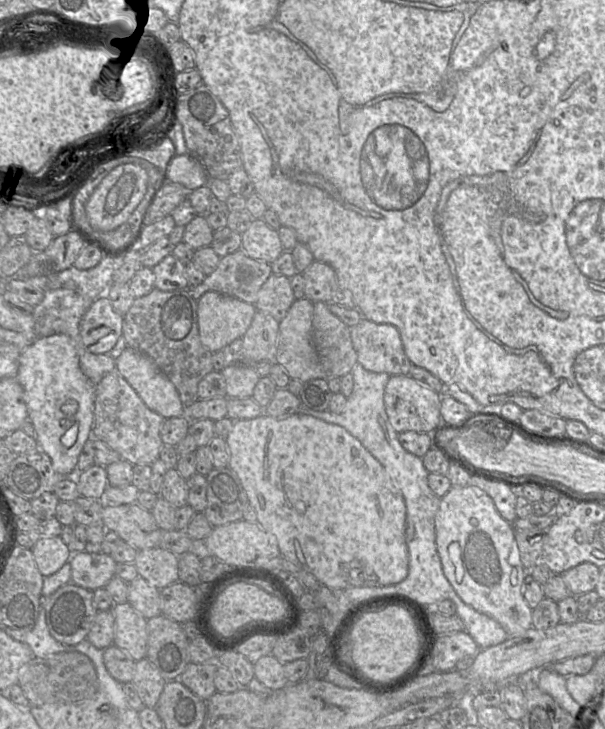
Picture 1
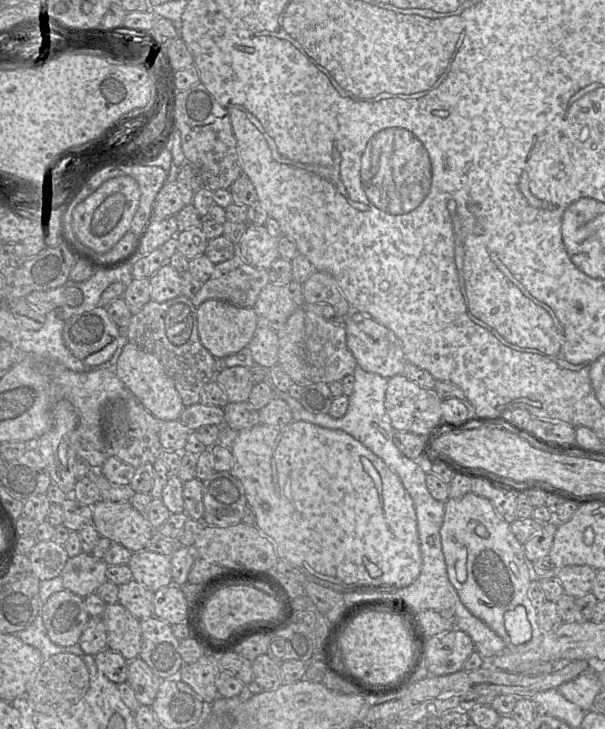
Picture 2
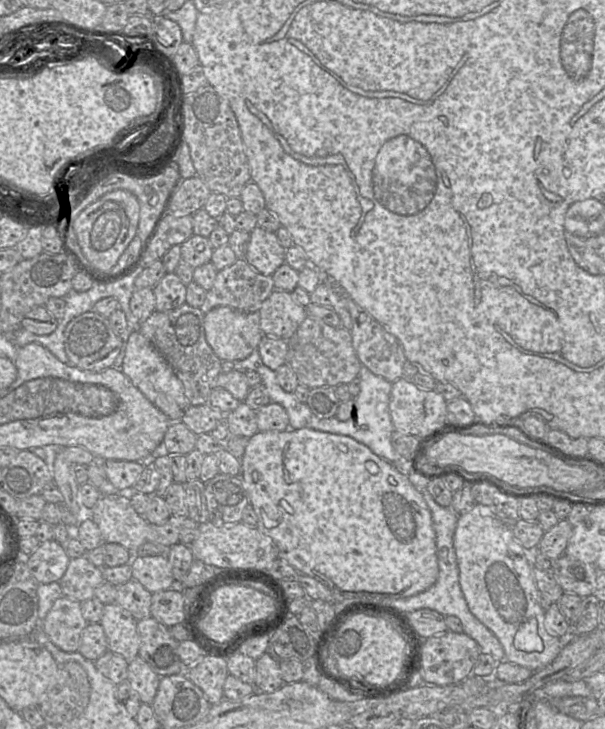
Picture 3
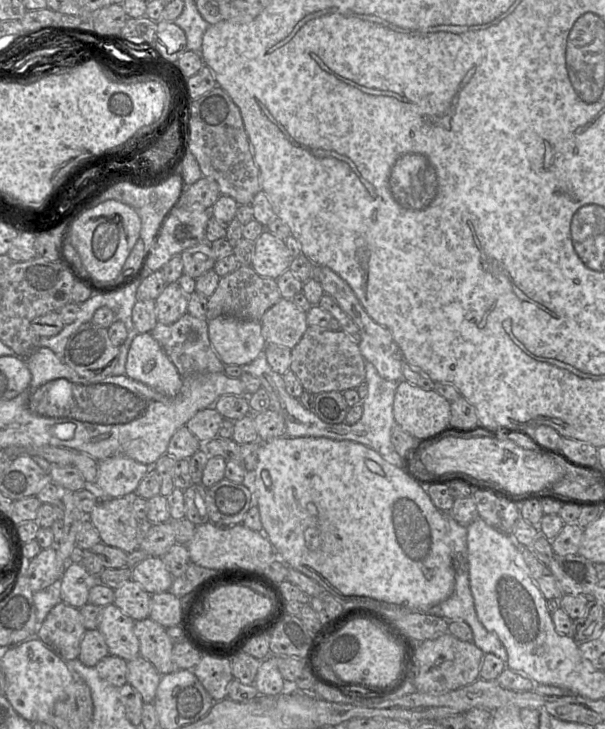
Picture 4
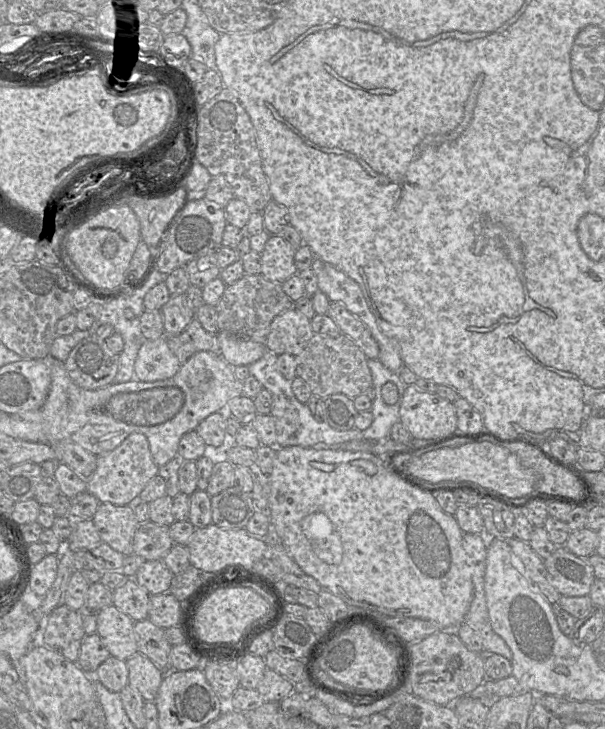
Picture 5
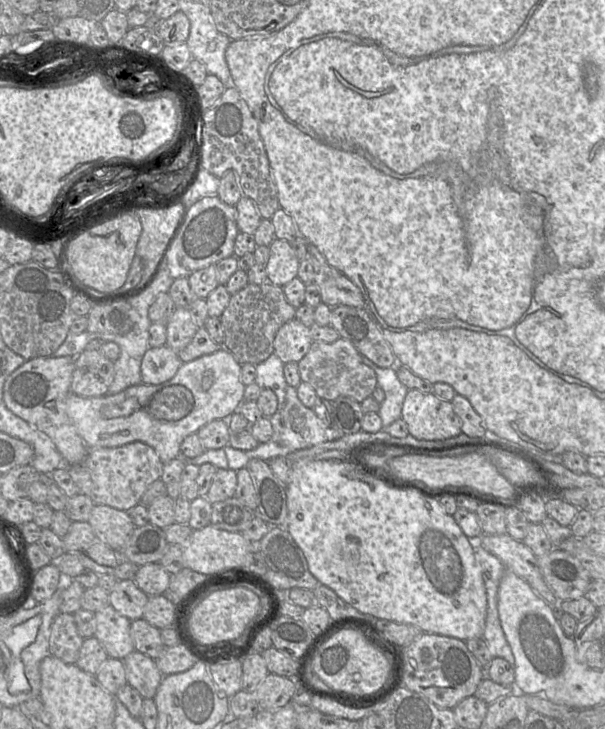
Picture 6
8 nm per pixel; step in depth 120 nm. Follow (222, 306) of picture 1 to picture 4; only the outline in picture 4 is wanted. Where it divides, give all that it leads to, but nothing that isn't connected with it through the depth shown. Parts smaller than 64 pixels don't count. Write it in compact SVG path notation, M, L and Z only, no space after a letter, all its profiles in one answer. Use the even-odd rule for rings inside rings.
M232 316L209 320L208 336L214 351L225 365L249 364L267 345L260 321Z

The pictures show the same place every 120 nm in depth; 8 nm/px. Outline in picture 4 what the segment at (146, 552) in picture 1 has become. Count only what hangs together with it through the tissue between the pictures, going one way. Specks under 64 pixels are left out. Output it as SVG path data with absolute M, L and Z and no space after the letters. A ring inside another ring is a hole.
M148 557L132 568L132 580L140 584L150 595L168 592L174 577L162 557Z

